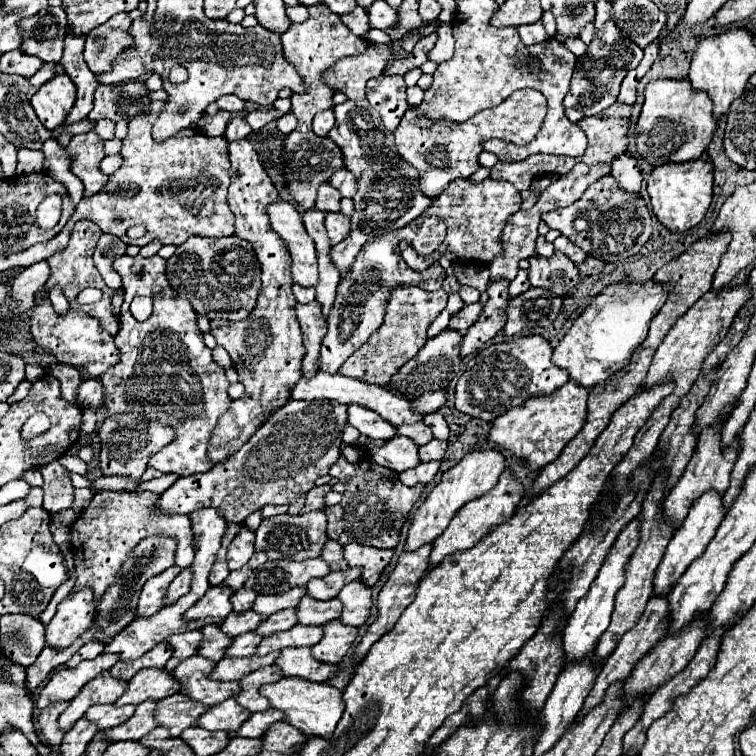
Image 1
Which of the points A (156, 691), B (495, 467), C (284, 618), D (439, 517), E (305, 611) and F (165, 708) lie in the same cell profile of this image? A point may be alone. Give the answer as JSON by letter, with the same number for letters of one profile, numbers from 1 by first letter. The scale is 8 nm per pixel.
{"A":1,"B":2,"C":3,"D":2,"E":4,"F":5}

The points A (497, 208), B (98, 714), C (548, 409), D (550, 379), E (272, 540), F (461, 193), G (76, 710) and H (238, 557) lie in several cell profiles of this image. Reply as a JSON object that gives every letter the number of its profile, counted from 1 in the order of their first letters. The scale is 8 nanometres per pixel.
{"A":1,"B":2,"C":3,"D":4,"E":5,"F":1,"G":6,"H":7}

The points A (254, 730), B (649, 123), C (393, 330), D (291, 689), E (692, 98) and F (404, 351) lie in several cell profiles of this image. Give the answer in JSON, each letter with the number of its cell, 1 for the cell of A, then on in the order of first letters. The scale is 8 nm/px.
{"A":1,"B":2,"C":3,"D":4,"E":2,"F":3}

